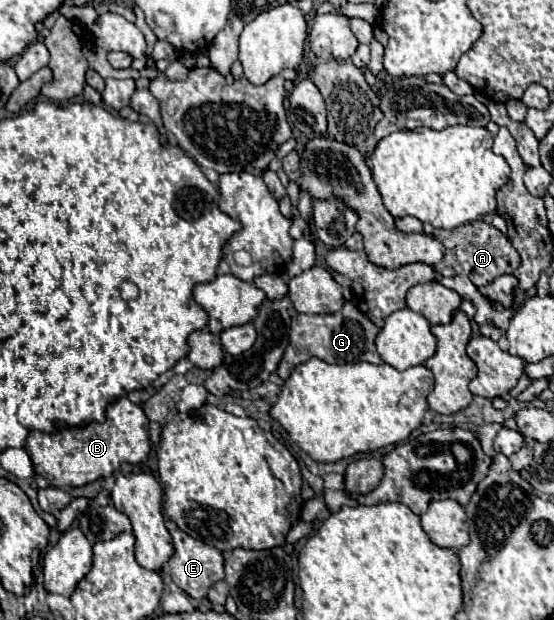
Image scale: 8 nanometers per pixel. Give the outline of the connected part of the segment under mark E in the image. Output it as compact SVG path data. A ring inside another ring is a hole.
M169 521L169 531L171 531L171 537L173 537L173 543L175 543L175 553L173 557L169 559L169 567L171 567L171 579L175 581L175 585L179 585L187 595L191 595L193 599L203 599L209 591L209 587L215 583L215 581L221 581L225 575L223 575L223 555L221 551L217 551L215 547L203 543L203 541L197 541L193 537L189 537L185 531L181 531L175 523Z

